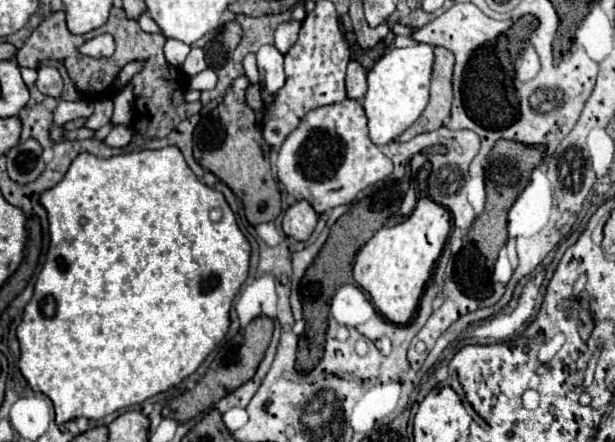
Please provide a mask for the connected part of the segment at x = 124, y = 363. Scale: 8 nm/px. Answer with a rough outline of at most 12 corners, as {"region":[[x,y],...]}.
{"region":[[176,146],[80,152],[16,330],[56,422],[218,346],[250,244]]}

